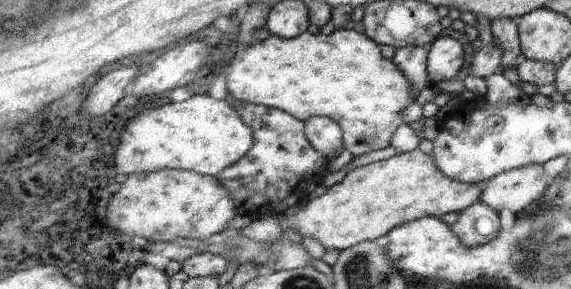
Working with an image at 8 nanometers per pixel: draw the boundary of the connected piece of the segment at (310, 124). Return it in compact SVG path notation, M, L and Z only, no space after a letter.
M315 115L315 119L307 119L305 123L307 141L311 141L315 149L323 151L325 157L335 157L341 149L345 149L345 133L333 119Z

